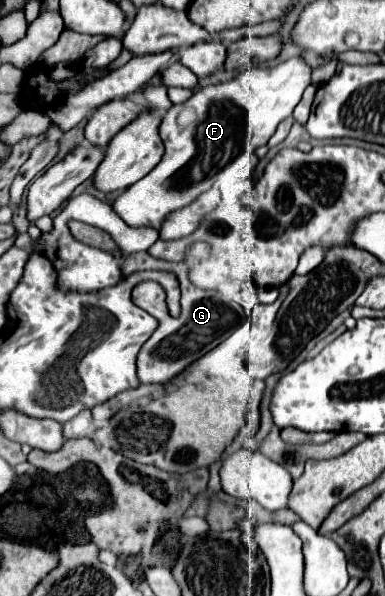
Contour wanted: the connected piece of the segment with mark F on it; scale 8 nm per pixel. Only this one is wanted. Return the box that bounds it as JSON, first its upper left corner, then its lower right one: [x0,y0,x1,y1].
[113,59,311,229]

